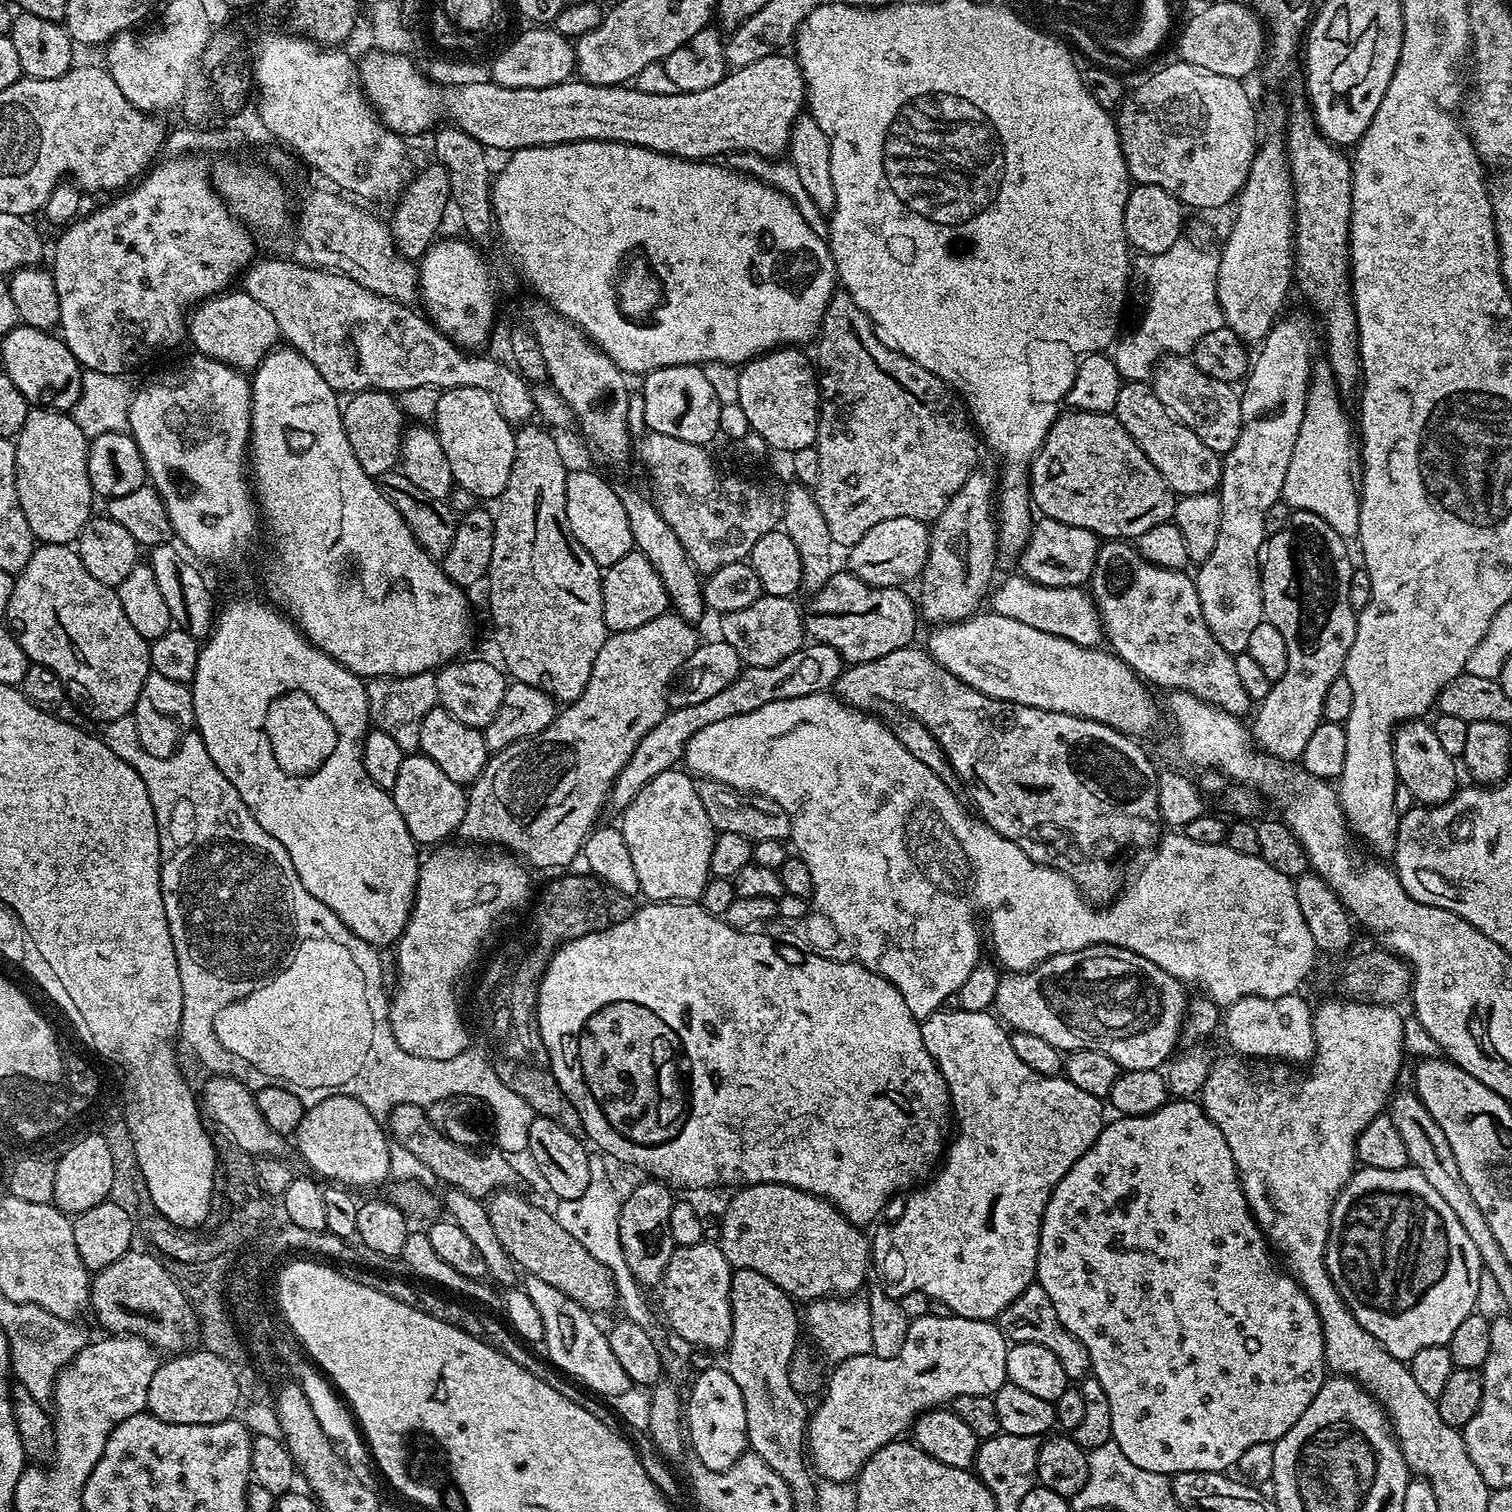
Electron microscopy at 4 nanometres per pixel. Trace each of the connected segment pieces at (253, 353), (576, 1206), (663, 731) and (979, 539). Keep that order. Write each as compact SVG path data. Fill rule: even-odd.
M228 290L217 294L191 309L186 320L186 336L201 356L209 356L232 368L254 370L264 361L265 356L281 343L282 337L274 314L254 302L243 290Z
M600 1154L589 1155L590 1162L590 1182L586 1186L582 1198L574 1198L567 1201L565 1212L557 1211L556 1220L562 1226L562 1230L567 1230L571 1236L582 1242L606 1270L614 1278L616 1287L616 1298L620 1309L622 1308L623 1317L634 1324L642 1326L647 1337L652 1340L662 1362L662 1371L666 1373L669 1383L677 1388L677 1391L686 1392L691 1389L694 1379L694 1371L690 1362L691 1347L683 1342L678 1342L672 1330L661 1320L659 1313L650 1308L650 1304L645 1300L642 1285L636 1281L634 1274L630 1274L630 1266L626 1266L626 1254L622 1254L622 1238L618 1234L618 1218L620 1217L621 1197L616 1197L616 1188L612 1185L612 1180L608 1177L608 1168L605 1157Z
M812 642L790 654L790 658L782 658L782 662L769 668L745 667L740 677L726 686L726 690L706 698L706 702L698 702L698 706L672 708L662 718L662 722L658 722L658 726L654 726L654 730L650 730L650 734L638 742L634 754L630 754L626 766L622 766L618 778L612 784L610 804L617 810L627 808L638 790L650 782L650 778L660 772L673 771L683 761L686 746L690 738L698 734L698 730L706 730L706 726L734 718L738 714L750 714L750 710L758 710L758 706L766 706L766 702L782 702L786 698L802 698L806 694L827 692L835 685L845 667L846 661L840 657L838 650L834 650L834 646Z
M983 470L971 472L966 482L950 498L946 510L931 525L928 533L928 557L926 566L918 577L920 584L920 600L918 596L918 612L929 620L929 625L957 624L960 620L969 620L977 615L981 607L980 599L985 599L990 585L993 583L992 571L996 568L998 557L998 541L996 538L996 522L994 519L994 476Z

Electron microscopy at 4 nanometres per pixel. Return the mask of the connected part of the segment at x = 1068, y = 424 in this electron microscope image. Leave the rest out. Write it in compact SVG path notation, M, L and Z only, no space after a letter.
M1068 410L1057 416L1056 421L1052 423L1046 438L1042 442L1040 451L1030 461L1030 499L1035 511L1041 517L1066 522L1066 526L1085 528L1093 532L1095 536L1107 538L1108 540L1124 540L1125 538L1135 538L1146 534L1146 530L1150 530L1150 526L1169 523L1176 515L1178 496L1177 493L1172 491L1172 488L1166 482L1166 478L1162 478L1162 474L1158 474L1154 462L1150 462L1150 458L1146 458L1146 454L1142 454L1138 442L1134 442L1134 438L1130 438L1130 434L1126 434L1126 426L1122 426L1122 422L1118 422L1118 418L1114 414Z

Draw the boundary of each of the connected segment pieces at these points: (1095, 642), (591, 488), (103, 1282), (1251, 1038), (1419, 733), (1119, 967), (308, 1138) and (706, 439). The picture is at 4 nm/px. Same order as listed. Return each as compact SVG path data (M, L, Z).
M1023 574L1015 575L1006 577L1000 585L997 583L991 589L991 611L1002 614L1006 618L1014 618L1014 622L1026 622L1026 626L1034 626L1034 630L1042 630L1058 638L1066 638L1083 648L1099 648L1105 643L1106 637L1104 626L1100 622L1100 611L1092 601L1091 591L1083 587L1050 588L1034 583Z
M596 470L585 472L569 472L566 478L566 518L570 522L570 530L574 538L594 558L594 562L606 570L618 558L633 551L630 522L626 518L626 510L614 494L611 483L604 481Z
M130 1250L122 1258L118 1258L118 1262L110 1262L110 1266L106 1266L101 1272L95 1273L90 1280L90 1308L94 1313L96 1311L96 1320L105 1328L104 1332L108 1334L123 1334L125 1336L141 1336L144 1337L148 1343L156 1350L162 1350L165 1348L165 1353L168 1354L180 1354L189 1347L188 1344L188 1328L191 1324L192 1318L194 1322L194 1309L189 1303L189 1293L180 1289L180 1284L174 1277L168 1273L168 1268L159 1260L156 1256L151 1256L148 1252L136 1252L137 1250Z
M1300 994L1279 996L1278 998L1262 998L1261 996L1247 996L1238 998L1238 1002L1227 1005L1222 1012L1222 1033L1228 1039L1233 1053L1241 1058L1263 1058L1277 1062L1291 1062L1300 1066L1311 1060L1316 1047L1312 1018L1314 1012Z
M1423 719L1405 720L1392 733L1392 753L1399 787L1403 791L1405 788L1416 799L1413 801L1417 805L1444 804L1451 800L1452 795L1458 791L1457 761L1450 754L1446 754L1446 750L1442 750L1442 745L1438 743L1431 723L1425 722Z
M1092 944L1086 949L1048 957L1028 971L1009 971L1001 975L994 1012L1009 1029L1034 1034L1061 1053L1083 1048L1098 1050L1114 1058L1121 1070L1133 1072L1159 1069L1173 1055L1176 1039L1179 1041L1182 1036L1182 1025L1190 1003L1189 997L1184 997L1184 991L1186 988L1181 981L1154 966L1154 962L1125 948Z
M335 1094L325 1095L316 1105L305 1111L298 1130L294 1133L296 1148L300 1156L313 1168L311 1171L317 1177L325 1176L328 1182L335 1182L340 1186L347 1186L349 1189L372 1188L383 1180L389 1179L390 1170L390 1140L385 1129L377 1117L362 1102L358 1102L355 1096L337 1096Z
M675 364L659 368L647 373L644 380L644 413L642 419L647 431L658 434L670 434L670 438L682 438L682 442L694 442L705 446L711 445L712 439L717 439L720 430L721 397L716 397L716 388L708 381L703 367L695 364Z

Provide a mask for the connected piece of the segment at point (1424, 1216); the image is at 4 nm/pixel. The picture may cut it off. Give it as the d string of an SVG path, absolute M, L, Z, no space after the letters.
M1411 1166L1402 1170L1361 1167L1353 1172L1332 1207L1324 1265L1362 1330L1370 1330L1391 1356L1405 1362L1426 1346L1447 1345L1462 1318L1475 1309L1482 1271L1478 1246L1454 1210Z

